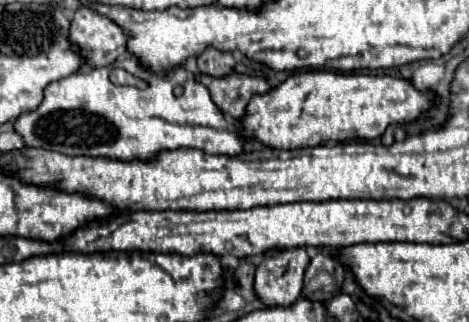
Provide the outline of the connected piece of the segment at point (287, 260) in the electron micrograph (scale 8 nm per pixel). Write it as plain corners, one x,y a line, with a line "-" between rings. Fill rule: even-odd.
283,248
265,256
255,272
255,292
267,306
293,304
303,288
303,274
309,266
305,248

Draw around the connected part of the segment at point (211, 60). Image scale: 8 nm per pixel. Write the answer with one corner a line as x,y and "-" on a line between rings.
207,48
203,50
203,54
197,56
197,66
201,70
201,74
209,74
209,76
227,76
233,72
235,60
231,52
221,52
215,48

